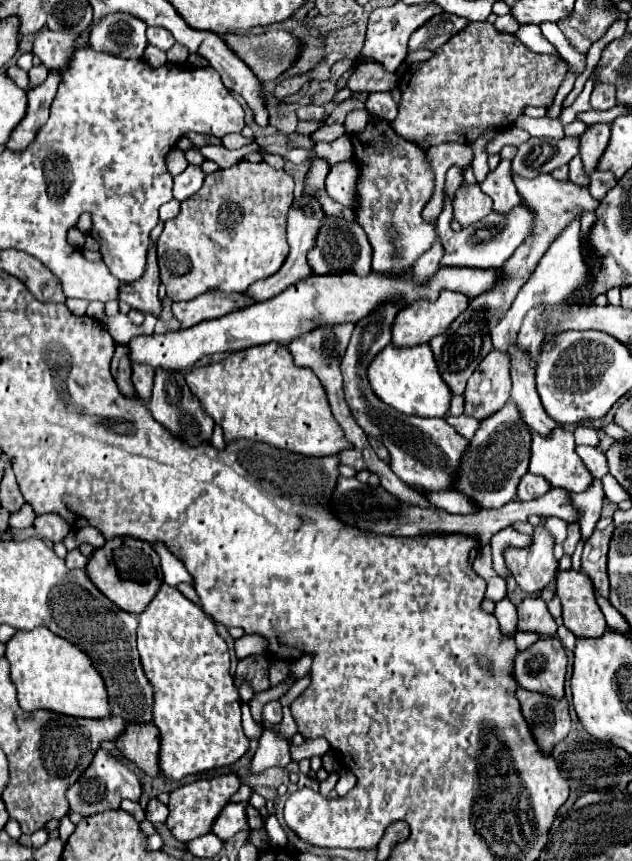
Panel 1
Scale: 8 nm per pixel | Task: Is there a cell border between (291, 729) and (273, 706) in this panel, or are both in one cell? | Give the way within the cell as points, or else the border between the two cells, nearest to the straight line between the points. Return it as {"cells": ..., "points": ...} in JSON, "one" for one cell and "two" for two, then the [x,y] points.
{"cells":"two","points":[[263,721],[269,721],[273,724],[281,723],[283,719],[283,707]]}

